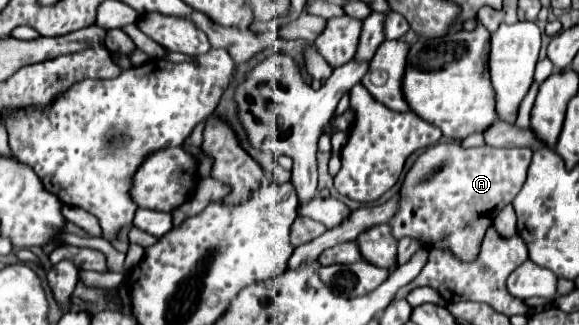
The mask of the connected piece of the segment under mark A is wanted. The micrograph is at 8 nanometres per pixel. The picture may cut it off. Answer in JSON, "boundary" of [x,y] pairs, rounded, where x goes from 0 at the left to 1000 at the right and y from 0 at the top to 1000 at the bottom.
{"boundary":[[[751,443],[737,455],[693,572],[693,640],[675,671],[679,726],[727,732],[741,763],[775,763],[796,800],[817,800],[838,708],[858,652],[886,622],[907,566],[917,498],[914,455],[796,455],[796,443]]]}

